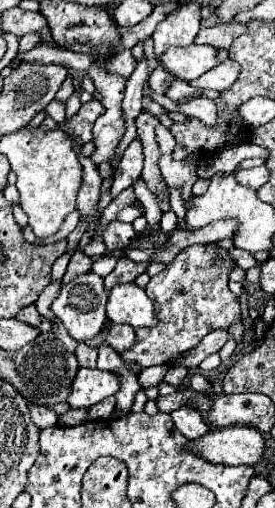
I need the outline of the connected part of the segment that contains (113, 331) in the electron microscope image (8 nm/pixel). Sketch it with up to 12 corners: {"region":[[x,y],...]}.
{"region":[[108,323],[98,337],[84,341],[90,347],[110,345],[124,351],[134,343],[130,325]]}

